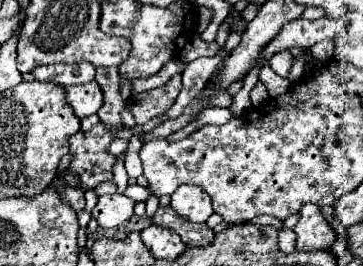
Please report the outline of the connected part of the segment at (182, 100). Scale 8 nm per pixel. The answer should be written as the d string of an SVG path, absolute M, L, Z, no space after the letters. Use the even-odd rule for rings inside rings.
M220 49L220 53L218 53L216 57L200 57L200 59L192 61L192 63L188 63L186 69L184 69L184 73L182 73L182 79L184 79L182 91L180 91L180 95L178 95L174 107L172 107L168 113L154 117L144 125L137 124L134 130L142 133L150 132L160 125L160 123L168 119L176 119L176 117L184 111L184 107L204 89L208 77L212 75L212 71L216 69L216 65L220 63L222 55L224 55L224 49Z

